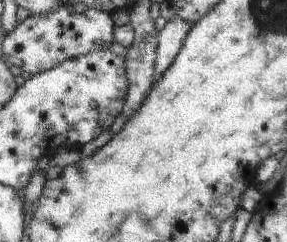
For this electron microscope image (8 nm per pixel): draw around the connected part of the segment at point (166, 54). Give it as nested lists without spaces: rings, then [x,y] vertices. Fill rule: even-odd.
[[[176,17],[176,19],[167,22],[160,32],[157,32],[158,45],[156,48],[153,85],[173,64],[175,57],[180,53],[190,27],[191,25]]]

